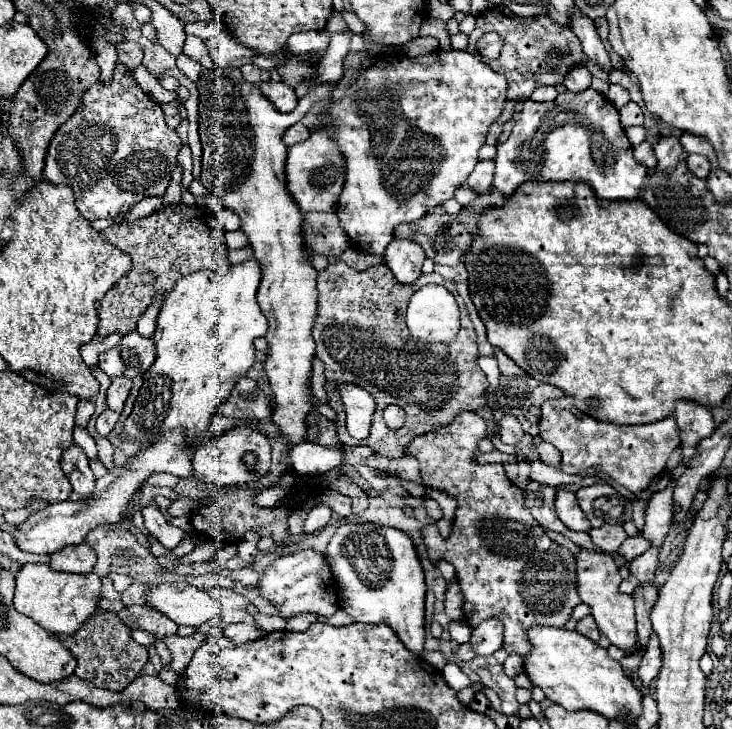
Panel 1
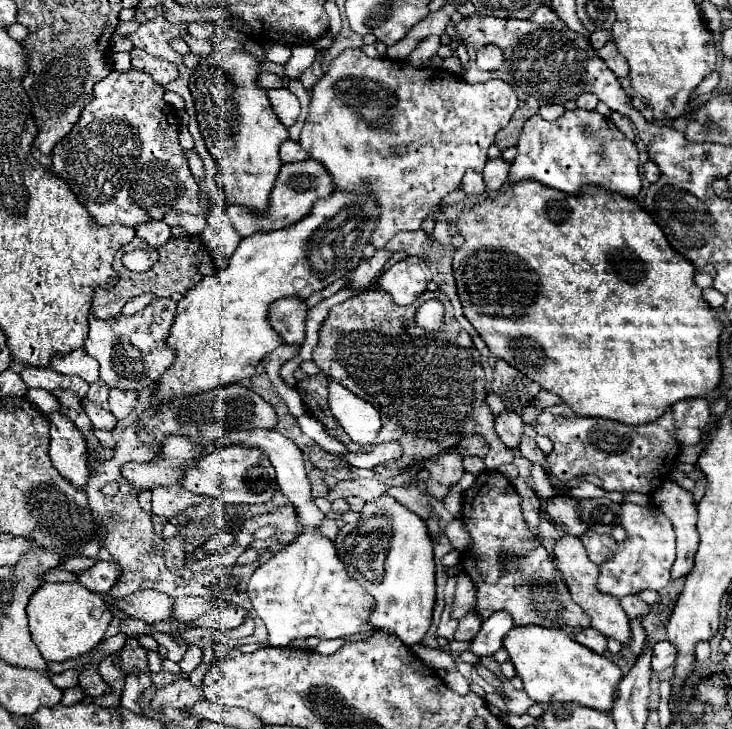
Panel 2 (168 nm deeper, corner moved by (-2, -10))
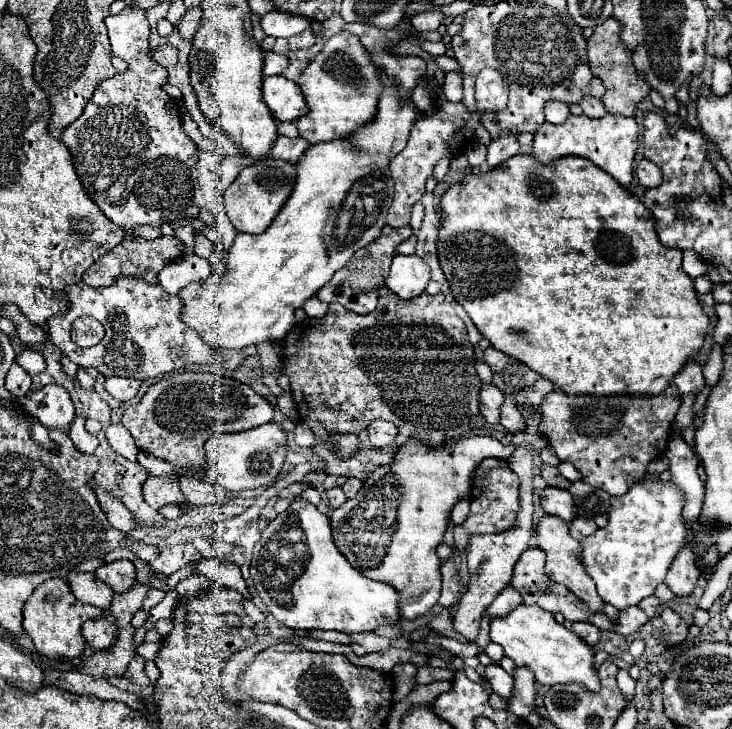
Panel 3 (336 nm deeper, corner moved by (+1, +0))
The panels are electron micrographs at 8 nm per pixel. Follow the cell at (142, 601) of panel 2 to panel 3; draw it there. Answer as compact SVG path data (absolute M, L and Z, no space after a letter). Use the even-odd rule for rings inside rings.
M71 571L67 577L67 585L69 585L69 589L73 589L73 595L79 601L85 601L85 603L101 607L101 609L109 609L111 599L113 599L113 591L109 589L109 585L99 581L95 577L95 573Z

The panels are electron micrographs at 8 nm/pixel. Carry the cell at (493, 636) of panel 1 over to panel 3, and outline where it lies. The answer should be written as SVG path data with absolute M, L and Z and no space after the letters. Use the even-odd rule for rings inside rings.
M507 585L497 597L495 601L489 605L489 617L497 617L497 615L507 615L509 611L513 611L517 605L521 603L521 595L517 593L517 589L513 589L513 585Z

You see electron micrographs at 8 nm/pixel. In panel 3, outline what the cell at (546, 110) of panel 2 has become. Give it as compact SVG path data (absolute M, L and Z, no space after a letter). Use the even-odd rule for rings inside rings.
M549 101L545 103L545 119L553 125L559 125L563 123L567 117L571 115L569 111L569 105L567 103L559 103L559 101Z

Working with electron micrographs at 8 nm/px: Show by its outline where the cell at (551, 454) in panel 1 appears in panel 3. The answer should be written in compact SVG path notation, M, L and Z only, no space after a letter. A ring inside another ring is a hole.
M505 395L505 401L501 405L501 421L499 423L505 427L505 431L523 431L525 419L519 413L513 395Z

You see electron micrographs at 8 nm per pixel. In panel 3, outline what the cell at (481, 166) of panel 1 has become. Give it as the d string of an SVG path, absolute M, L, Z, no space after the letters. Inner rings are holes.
M501 133L501 137L497 141L491 141L489 145L489 153L487 153L487 163L489 167L497 167L499 163L507 161L509 157L519 155L519 141L517 141L519 133Z

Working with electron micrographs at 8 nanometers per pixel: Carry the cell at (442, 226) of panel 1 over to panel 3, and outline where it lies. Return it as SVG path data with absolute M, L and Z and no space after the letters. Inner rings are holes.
M411 227L393 229L389 235L381 235L381 237L377 237L377 241L369 243L365 249L359 249L353 255L353 261L349 261L349 265L345 265L345 269L339 269L333 275L333 279L329 281L329 285L325 285L325 289L321 289L321 293L317 293L317 299L325 301L325 303L341 303L349 311L363 313L363 315L373 313L373 309L377 309L377 291L385 285L385 277L389 275L391 259L395 257L395 247L399 243L403 243L411 233L413 233Z

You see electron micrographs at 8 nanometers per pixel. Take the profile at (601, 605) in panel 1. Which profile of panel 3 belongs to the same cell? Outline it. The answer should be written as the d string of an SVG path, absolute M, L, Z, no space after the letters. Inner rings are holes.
M541 517L541 521L537 523L537 539L539 539L539 547L545 551L547 555L547 563L545 563L545 571L549 575L549 579L553 579L555 583L565 585L571 593L575 593L583 603L589 605L591 611L601 611L603 609L603 601L601 597L597 597L593 579L585 573L585 567L579 563L579 559L575 557L575 553L579 551L579 541L573 539L569 535L569 527L565 521L561 521L559 517Z

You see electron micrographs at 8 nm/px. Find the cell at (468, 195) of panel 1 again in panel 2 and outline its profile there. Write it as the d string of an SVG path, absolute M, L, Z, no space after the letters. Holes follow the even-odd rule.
M468 171L462 179L462 191L466 193L466 197L480 197L484 195L486 187L484 187L484 181L482 181L482 175L476 173L476 171Z

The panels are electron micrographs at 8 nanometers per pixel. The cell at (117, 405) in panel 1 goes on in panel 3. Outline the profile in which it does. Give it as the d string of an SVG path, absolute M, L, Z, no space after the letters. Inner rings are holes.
M107 377L105 379L105 389L119 401L129 401L137 395L141 387L139 379L125 379L125 377Z

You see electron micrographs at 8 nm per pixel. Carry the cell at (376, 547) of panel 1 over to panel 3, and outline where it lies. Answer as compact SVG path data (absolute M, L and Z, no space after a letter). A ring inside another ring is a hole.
M517 433L513 439L515 439L513 443L505 445L495 437L481 435L481 437L459 439L453 445L441 445L441 447L433 447L423 441L409 439L401 447L397 447L395 457L389 465L377 467L363 481L363 487L359 489L359 493L353 499L347 499L339 509L333 511L331 529L333 529L333 541L337 549L365 577L381 583L389 583L397 589L401 597L401 617L415 619L419 615L425 615L437 603L441 593L441 571L439 571L441 561L437 557L437 547L443 543L443 533L447 531L451 511L461 499L469 499L477 465L487 457L509 459L513 451L523 441L527 441L527 435Z

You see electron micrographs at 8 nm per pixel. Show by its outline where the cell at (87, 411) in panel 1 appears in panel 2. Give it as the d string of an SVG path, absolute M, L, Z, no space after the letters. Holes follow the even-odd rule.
M56 389L56 391L52 391L52 393L60 399L60 403L62 403L64 407L74 409L74 411L78 411L78 413L84 413L84 407L82 407L80 399L78 399L72 391L60 391L60 389Z

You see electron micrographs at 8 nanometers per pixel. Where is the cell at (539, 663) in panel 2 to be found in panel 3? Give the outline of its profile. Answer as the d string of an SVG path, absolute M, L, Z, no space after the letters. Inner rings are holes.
M517 605L513 609L513 613L507 613L503 617L495 617L491 619L491 625L489 625L489 637L493 643L499 643L505 651L507 657L511 657L515 661L517 667L529 667L533 673L535 673L535 679L537 683L541 685L555 685L555 683L571 683L571 681L577 681L577 683L583 683L589 691L599 691L599 677L597 677L597 671L593 669L593 653L591 653L591 647L589 645L583 645L583 641L569 629L565 629L563 625L559 625L555 621L555 617L541 609L541 607L535 607L535 605Z

